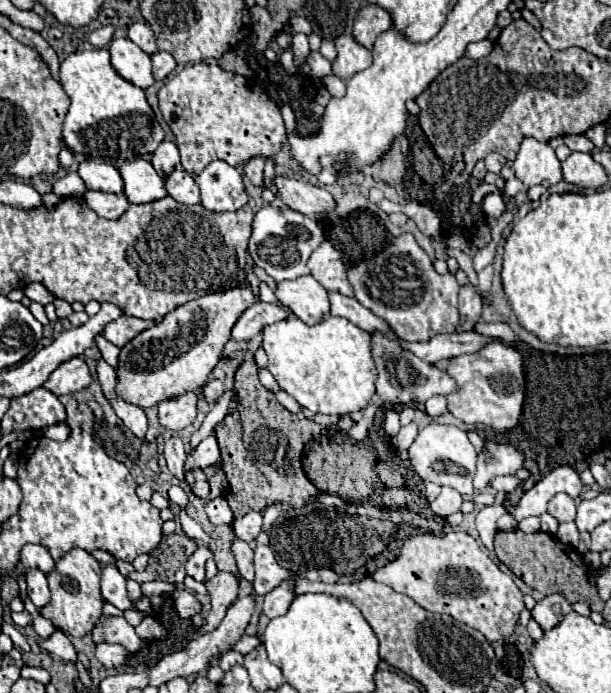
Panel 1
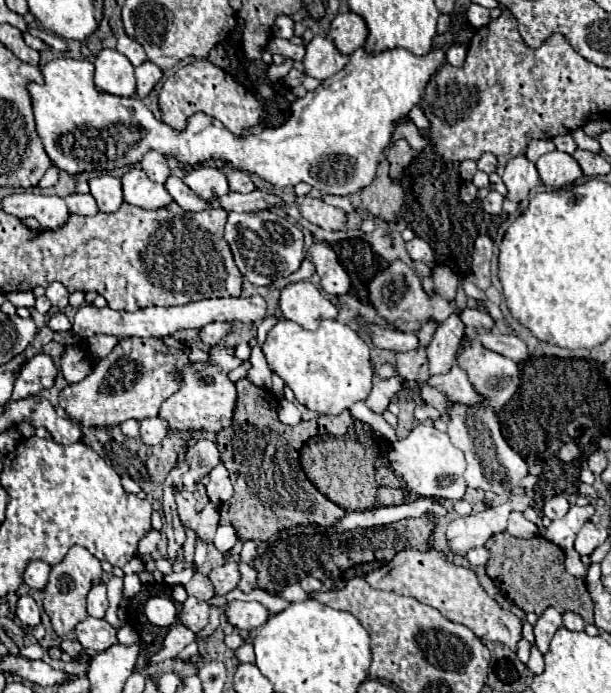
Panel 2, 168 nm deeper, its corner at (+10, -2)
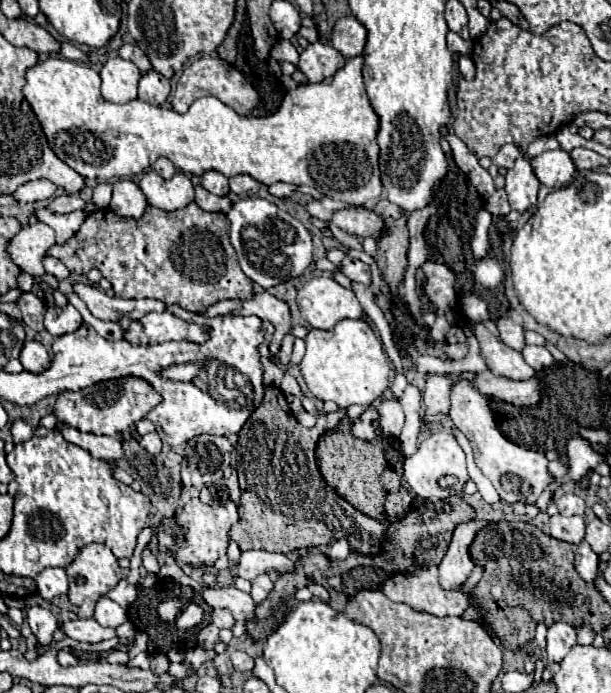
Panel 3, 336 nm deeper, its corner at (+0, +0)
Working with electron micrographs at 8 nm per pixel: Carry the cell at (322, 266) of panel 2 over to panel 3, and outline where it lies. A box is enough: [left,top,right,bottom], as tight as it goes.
[343,256,371,286]

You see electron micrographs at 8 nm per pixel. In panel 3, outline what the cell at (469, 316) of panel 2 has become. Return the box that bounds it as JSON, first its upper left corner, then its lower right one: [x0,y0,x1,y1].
[497,318,525,350]

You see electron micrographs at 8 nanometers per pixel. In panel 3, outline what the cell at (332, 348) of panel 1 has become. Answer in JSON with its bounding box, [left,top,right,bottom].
[301,320,389,408]

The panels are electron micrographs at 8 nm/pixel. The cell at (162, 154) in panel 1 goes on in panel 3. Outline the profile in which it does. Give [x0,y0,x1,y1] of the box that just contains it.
[151,158,177,178]

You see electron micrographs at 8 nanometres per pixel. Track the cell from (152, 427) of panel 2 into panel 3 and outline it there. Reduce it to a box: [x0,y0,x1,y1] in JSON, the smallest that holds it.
[139,432,161,454]

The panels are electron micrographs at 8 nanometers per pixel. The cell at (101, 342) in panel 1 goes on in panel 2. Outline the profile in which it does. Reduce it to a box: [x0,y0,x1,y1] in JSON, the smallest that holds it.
[49,314,71,332]

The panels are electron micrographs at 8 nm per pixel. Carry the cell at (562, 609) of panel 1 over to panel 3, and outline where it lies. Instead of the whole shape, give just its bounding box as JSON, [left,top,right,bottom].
[547,622,577,664]

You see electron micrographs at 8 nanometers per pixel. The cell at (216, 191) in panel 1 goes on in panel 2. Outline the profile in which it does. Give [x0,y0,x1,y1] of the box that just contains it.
[183,168,231,202]

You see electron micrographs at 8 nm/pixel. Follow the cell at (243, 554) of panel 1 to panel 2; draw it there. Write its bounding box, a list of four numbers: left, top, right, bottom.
[237,560,257,592]

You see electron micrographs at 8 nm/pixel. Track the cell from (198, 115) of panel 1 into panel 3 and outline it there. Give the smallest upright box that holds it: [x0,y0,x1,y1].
[171,56,259,116]

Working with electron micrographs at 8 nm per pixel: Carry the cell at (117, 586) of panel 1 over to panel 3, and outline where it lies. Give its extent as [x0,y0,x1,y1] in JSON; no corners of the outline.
[93,598,127,628]

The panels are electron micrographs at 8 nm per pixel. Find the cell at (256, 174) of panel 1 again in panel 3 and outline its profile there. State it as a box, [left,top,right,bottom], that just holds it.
[229,176,259,198]

